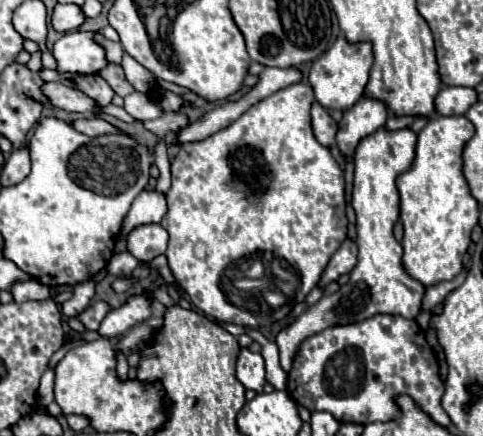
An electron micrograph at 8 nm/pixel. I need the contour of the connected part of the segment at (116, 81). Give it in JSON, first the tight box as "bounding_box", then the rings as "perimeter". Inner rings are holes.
{"bounding_box":[98,65,134,98],"perimeter":[[[107,65],[98,75],[100,75],[115,91],[115,94],[124,98],[134,91],[133,86],[125,78],[121,65]]]}

